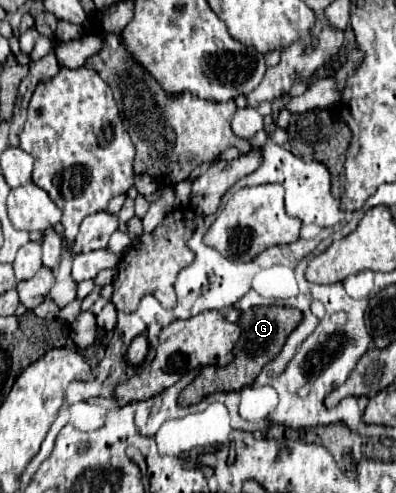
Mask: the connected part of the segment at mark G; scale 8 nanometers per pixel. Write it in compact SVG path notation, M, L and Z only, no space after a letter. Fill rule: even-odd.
M253 307L253 309L245 311L239 321L243 331L235 345L235 359L225 367L202 367L194 381L179 395L179 405L185 407L185 405L199 403L205 395L215 393L215 391L239 391L243 387L253 385L253 381L261 373L263 365L267 361L275 359L275 355L279 355L289 333L301 323L301 319L303 319L303 313L293 307ZM285 325L287 325L287 335L285 335ZM275 347L277 347L277 351L275 351Z

